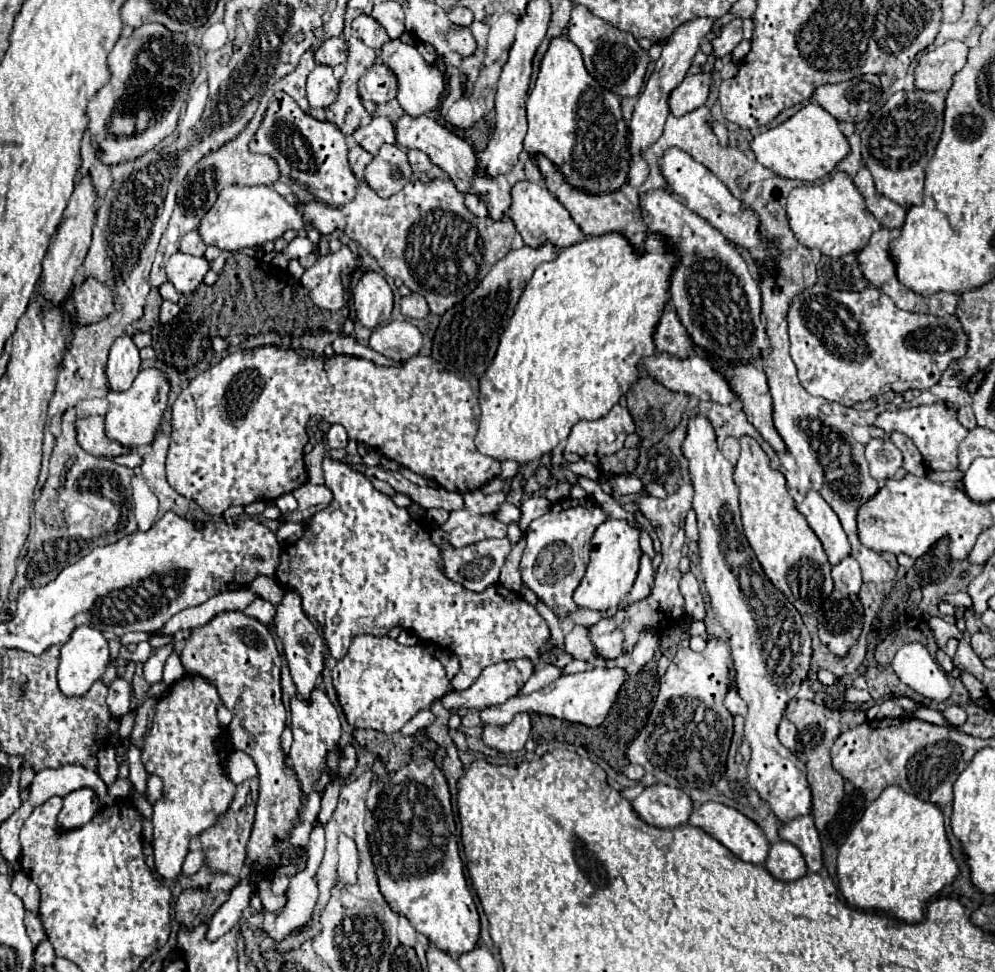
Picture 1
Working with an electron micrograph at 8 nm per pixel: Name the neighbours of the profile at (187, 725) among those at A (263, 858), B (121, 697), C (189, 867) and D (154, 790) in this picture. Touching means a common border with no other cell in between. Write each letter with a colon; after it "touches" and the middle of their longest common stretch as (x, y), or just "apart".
A: touches (210, 681)
B: apart
C: touches (183, 861)
D: touches (162, 785)

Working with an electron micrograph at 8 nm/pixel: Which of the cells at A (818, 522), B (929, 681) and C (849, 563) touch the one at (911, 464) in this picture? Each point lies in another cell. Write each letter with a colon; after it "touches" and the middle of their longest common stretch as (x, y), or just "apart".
A: apart
B: apart
C: apart

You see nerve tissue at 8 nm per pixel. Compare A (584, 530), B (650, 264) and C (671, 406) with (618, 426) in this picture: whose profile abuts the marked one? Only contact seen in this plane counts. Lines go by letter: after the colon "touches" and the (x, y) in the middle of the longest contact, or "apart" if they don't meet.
A: apart
B: touches (590, 420)
C: touches (630, 415)

